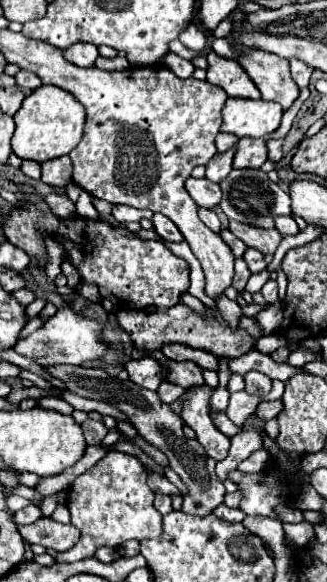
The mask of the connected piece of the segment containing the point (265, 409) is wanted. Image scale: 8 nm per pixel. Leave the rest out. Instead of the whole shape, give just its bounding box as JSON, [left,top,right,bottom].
[256,400,284,420]

